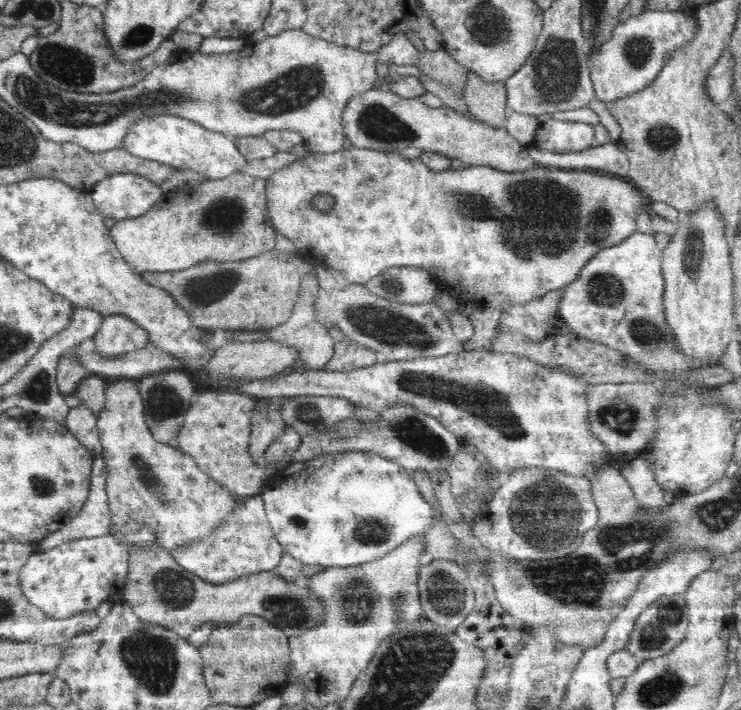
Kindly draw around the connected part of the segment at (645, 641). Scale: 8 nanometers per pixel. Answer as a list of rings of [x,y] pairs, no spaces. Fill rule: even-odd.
[[[682,594],[660,596],[640,614],[625,650],[633,654],[640,663],[663,657],[686,639],[688,627],[689,613],[685,596]]]

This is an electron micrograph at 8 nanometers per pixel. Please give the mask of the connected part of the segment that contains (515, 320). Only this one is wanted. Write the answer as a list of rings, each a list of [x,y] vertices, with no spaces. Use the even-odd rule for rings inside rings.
[[[565,287],[558,288],[526,304],[517,304],[511,309],[502,311],[495,329],[496,333],[521,332],[534,341],[541,341],[549,337],[551,335],[550,325],[560,317],[557,304],[564,292]]]

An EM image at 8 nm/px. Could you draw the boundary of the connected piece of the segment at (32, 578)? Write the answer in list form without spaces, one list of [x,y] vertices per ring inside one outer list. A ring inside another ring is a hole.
[[[110,534],[96,538],[78,538],[68,540],[44,552],[35,552],[20,570],[20,587],[33,606],[50,618],[71,618],[76,614],[95,611],[104,600],[112,600],[123,592],[125,580],[129,571],[129,550],[124,544],[117,542]]]

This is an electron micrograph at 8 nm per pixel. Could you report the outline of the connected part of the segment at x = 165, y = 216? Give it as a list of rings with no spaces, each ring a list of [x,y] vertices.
[[[238,171],[223,179],[206,179],[201,183],[200,186],[184,186],[180,190],[166,192],[146,214],[119,219],[112,226],[109,235],[134,272],[186,271],[205,261],[239,262],[275,249],[276,230],[266,208],[266,179]]]

